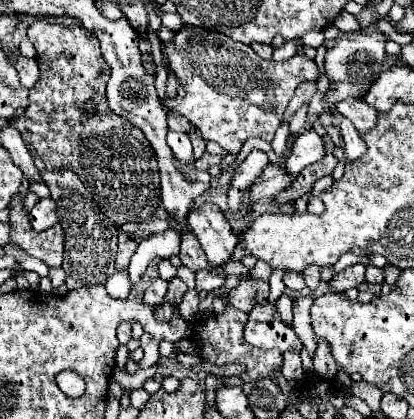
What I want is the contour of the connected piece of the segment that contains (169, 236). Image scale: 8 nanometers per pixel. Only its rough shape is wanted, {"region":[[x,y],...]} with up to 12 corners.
{"region":[[172,228],[138,244],[128,266],[132,286],[140,282],[154,258],[180,252]]}

